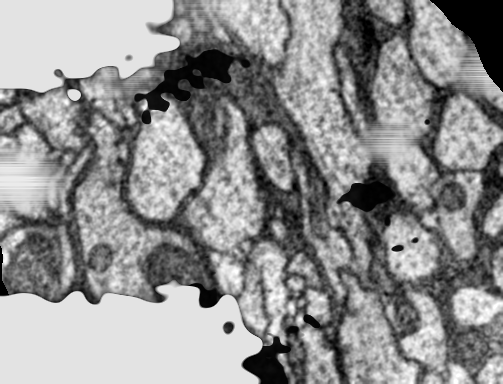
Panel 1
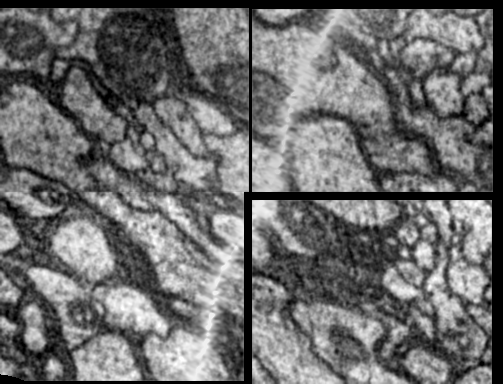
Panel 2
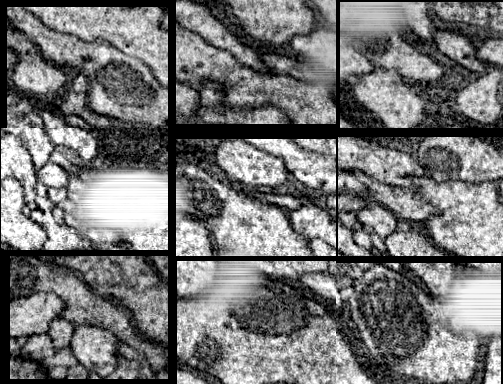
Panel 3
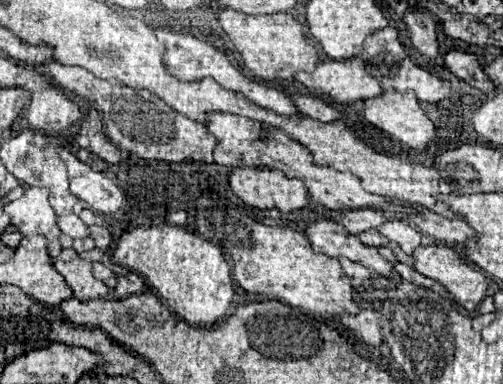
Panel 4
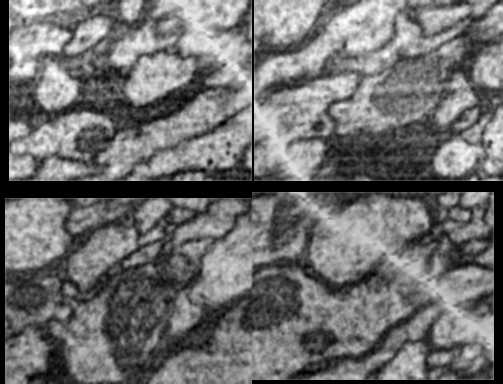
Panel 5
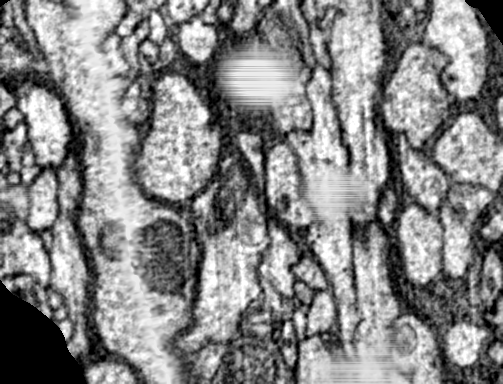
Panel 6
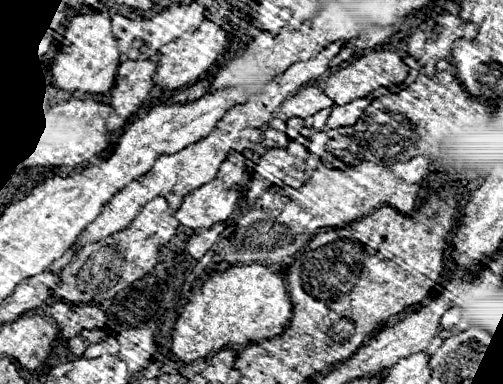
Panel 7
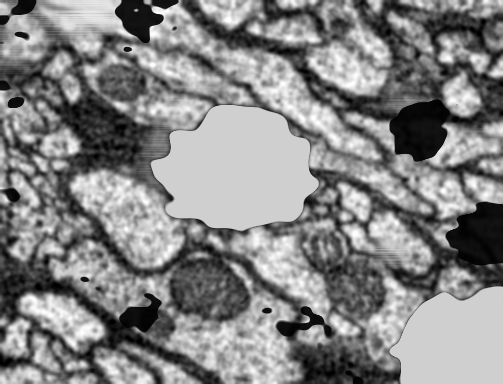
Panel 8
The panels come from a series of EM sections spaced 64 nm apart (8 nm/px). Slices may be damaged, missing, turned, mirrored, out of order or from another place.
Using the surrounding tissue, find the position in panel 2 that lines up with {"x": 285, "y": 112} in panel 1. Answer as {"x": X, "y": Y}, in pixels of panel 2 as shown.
{"x": 262, "y": 282}

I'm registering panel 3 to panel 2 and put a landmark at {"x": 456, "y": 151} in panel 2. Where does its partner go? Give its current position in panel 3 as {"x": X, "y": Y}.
{"x": 65, "y": 284}

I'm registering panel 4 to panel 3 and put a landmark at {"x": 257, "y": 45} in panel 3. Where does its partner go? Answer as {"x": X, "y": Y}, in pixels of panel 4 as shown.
{"x": 269, "y": 82}

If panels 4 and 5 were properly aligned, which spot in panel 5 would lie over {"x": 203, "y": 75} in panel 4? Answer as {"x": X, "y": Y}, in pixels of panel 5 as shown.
{"x": 346, "y": 41}

